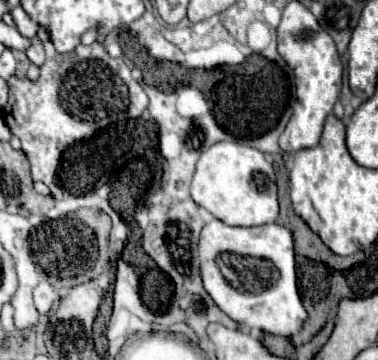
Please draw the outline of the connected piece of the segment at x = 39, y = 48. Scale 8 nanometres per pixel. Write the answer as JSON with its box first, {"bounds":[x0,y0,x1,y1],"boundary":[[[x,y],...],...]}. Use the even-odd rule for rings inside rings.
{"bounds":[27,36,45,66],"boundary":[[[37,36],[31,38],[31,46],[27,48],[27,56],[29,56],[29,60],[31,60],[33,64],[37,64],[37,66],[43,64],[43,60],[45,60],[45,50],[43,50],[43,44],[41,44],[41,40],[39,40]]]}

